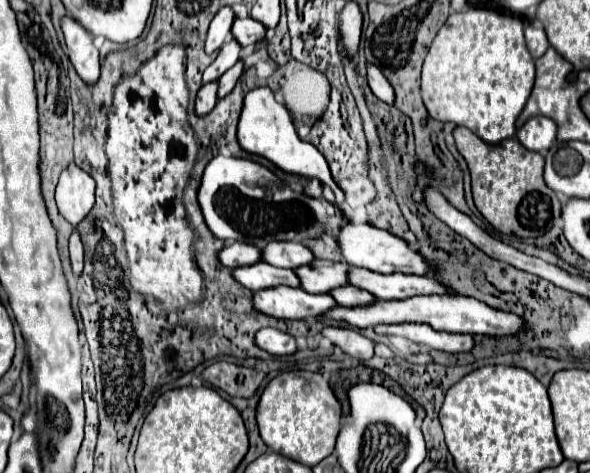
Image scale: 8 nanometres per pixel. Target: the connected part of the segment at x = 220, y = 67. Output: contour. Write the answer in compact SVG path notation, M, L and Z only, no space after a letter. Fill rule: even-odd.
M229 39L229 41L219 49L217 59L205 69L205 73L203 73L203 83L209 83L209 81L219 79L229 67L233 67L233 65L239 61L239 53L241 53L241 45L237 45L237 41L233 41L233 39Z

